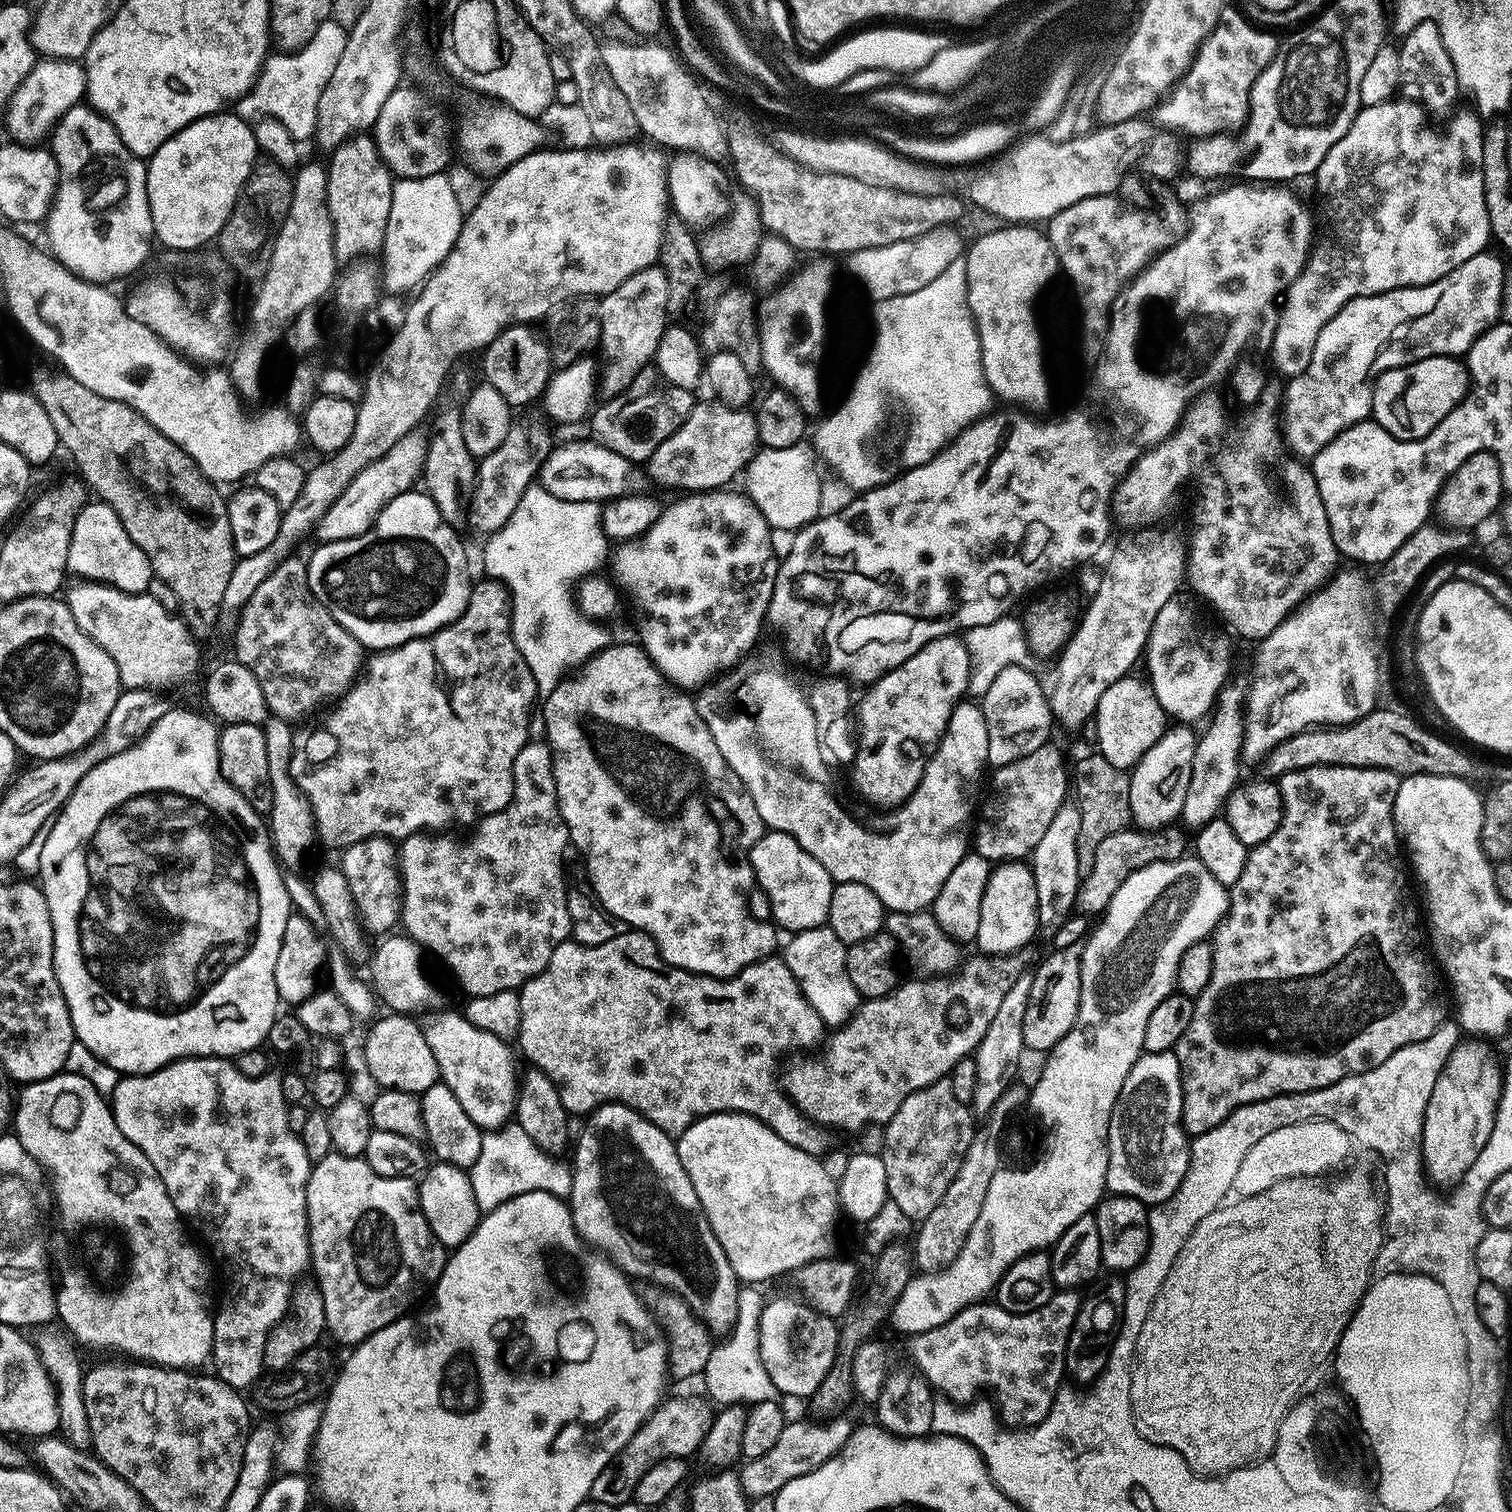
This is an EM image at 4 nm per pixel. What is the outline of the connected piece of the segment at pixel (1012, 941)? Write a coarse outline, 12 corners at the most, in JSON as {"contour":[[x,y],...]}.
{"contour":[[1000,862],[988,875],[974,941],[1019,953],[1040,924],[1034,874]]}

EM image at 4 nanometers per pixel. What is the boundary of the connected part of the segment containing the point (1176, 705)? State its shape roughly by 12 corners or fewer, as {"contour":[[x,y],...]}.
{"contour":[[1191,591],[1158,611],[1144,651],[1165,715],[1207,717],[1232,664]]}

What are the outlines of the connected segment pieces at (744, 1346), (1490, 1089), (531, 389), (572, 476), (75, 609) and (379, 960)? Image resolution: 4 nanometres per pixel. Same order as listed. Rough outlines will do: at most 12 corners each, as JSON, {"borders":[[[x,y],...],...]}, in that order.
{"borders":[[[741,1287],[736,1325],[713,1347],[717,1405],[777,1399],[760,1357],[761,1289]],[[1457,1044],[1426,1102],[1433,1185],[1459,1184],[1494,1130],[1502,1064]],[[522,324],[482,352],[483,379],[514,410],[554,375],[548,345]],[[595,439],[553,447],[538,484],[554,498],[629,491],[629,460]],[[76,582],[74,622],[125,689],[176,688],[201,645],[152,596]],[[388,934],[367,965],[379,1003],[396,1014],[432,1008],[421,945]]]}

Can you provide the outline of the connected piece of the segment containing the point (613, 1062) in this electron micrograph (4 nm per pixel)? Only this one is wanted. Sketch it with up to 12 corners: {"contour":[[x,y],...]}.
{"contour":[[569,938],[518,1045],[569,1114],[673,1138],[743,1112],[820,1158],[776,1081],[826,1036],[783,959],[699,976]]}

